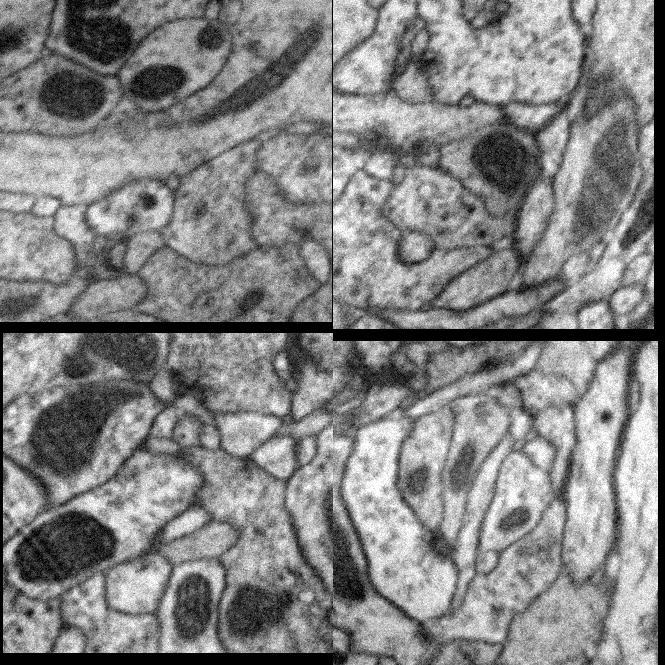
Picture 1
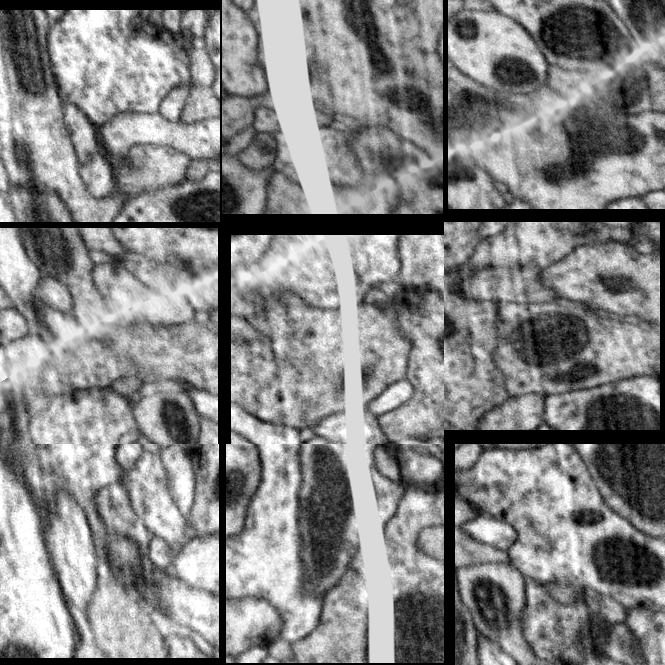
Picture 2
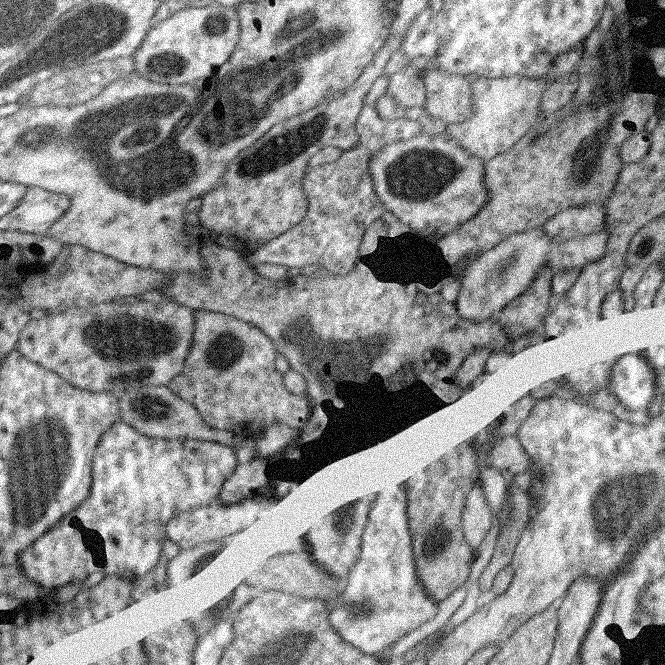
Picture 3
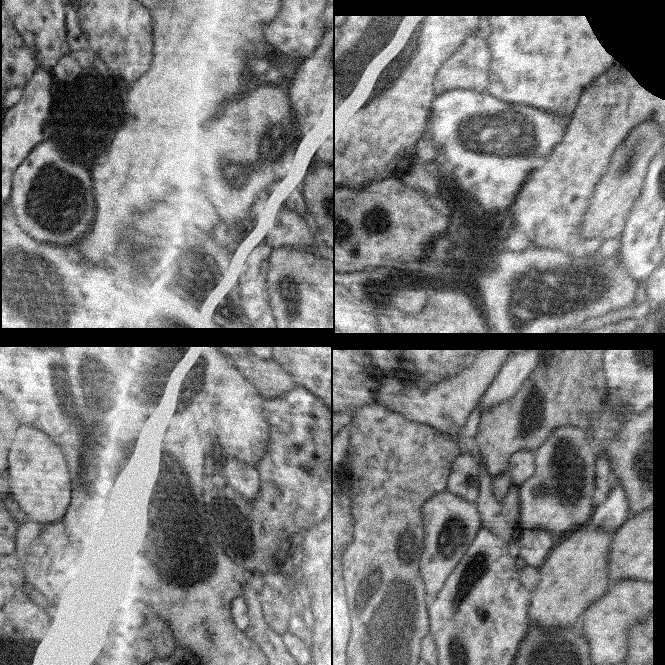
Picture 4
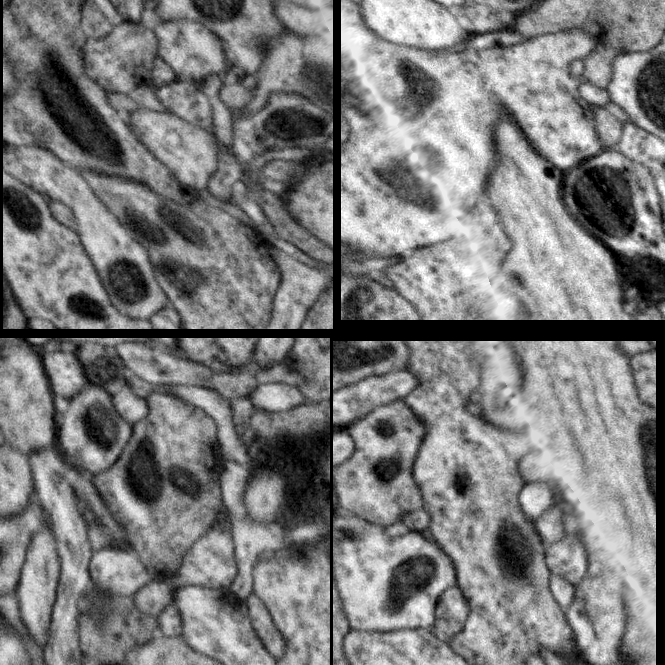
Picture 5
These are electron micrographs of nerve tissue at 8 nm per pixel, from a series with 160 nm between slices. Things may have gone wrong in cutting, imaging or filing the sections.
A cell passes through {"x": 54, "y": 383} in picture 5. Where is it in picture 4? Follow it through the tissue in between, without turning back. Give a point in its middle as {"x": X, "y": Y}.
{"x": 535, "y": 544}

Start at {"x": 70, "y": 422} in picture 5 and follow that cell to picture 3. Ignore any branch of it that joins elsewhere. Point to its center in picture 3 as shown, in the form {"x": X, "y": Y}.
{"x": 641, "y": 193}

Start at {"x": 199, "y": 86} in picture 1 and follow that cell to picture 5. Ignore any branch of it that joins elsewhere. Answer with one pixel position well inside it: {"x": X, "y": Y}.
{"x": 405, "y": 17}

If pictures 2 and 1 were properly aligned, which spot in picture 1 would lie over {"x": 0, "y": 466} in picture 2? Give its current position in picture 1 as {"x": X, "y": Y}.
{"x": 648, "y": 482}

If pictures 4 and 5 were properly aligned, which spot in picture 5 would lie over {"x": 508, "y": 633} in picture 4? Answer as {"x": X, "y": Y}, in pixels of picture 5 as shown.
{"x": 16, "y": 273}

